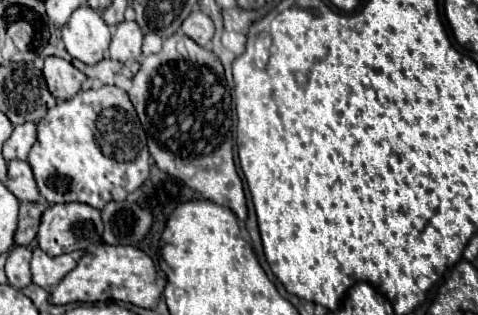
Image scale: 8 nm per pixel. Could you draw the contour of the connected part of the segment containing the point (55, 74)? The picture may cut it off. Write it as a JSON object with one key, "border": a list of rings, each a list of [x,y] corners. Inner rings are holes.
{"border":[[[48,56],[44,62],[44,70],[42,70],[48,90],[58,98],[58,100],[68,100],[72,98],[82,82],[86,80],[86,76],[74,68],[68,60],[56,58],[56,56]]]}

